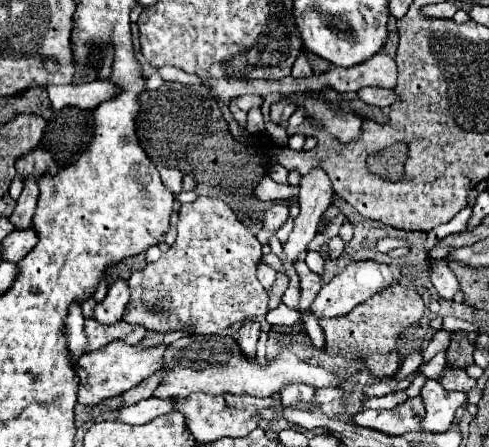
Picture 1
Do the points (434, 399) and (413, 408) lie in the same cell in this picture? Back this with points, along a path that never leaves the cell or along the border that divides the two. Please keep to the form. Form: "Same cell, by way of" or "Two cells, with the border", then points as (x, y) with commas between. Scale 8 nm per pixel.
Two cells, with the border (420, 396), (425, 406), (425, 416), (421, 419), (420, 431)

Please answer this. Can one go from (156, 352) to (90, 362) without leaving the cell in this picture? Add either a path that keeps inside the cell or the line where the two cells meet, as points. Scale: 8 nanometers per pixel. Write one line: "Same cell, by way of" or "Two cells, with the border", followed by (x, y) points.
Same cell, by way of (123, 353)

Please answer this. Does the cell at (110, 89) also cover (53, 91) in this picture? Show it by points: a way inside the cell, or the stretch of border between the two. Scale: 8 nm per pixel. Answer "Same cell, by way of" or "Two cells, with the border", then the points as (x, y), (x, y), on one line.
Same cell, by way of (82, 91)

